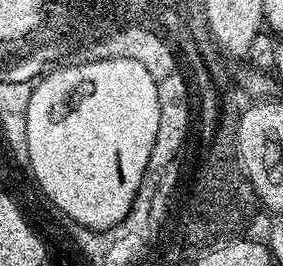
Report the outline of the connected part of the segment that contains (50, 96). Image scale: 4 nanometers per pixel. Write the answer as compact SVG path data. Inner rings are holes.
M109 57L108 60L78 62L74 67L59 67L45 75L29 98L27 110L27 130L29 146L29 172L35 175L39 188L51 199L50 203L63 212L68 221L75 221L82 227L94 230L108 230L122 222L133 206L135 195L141 186L149 158L154 150L154 139L158 130L158 88L159 85L149 71L141 66L140 62L129 58Z

